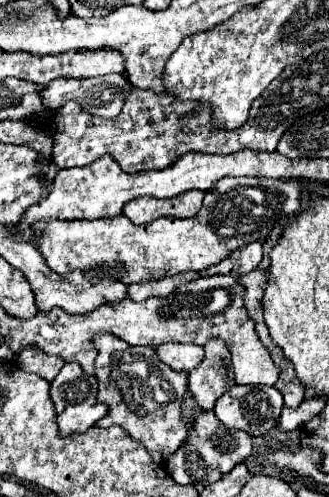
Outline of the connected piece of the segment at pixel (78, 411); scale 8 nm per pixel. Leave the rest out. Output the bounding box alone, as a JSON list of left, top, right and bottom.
[49,364,107,436]

